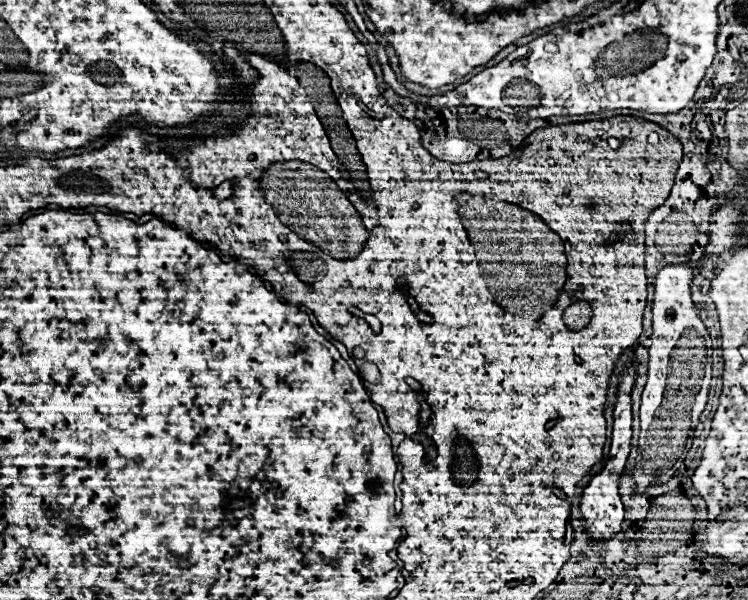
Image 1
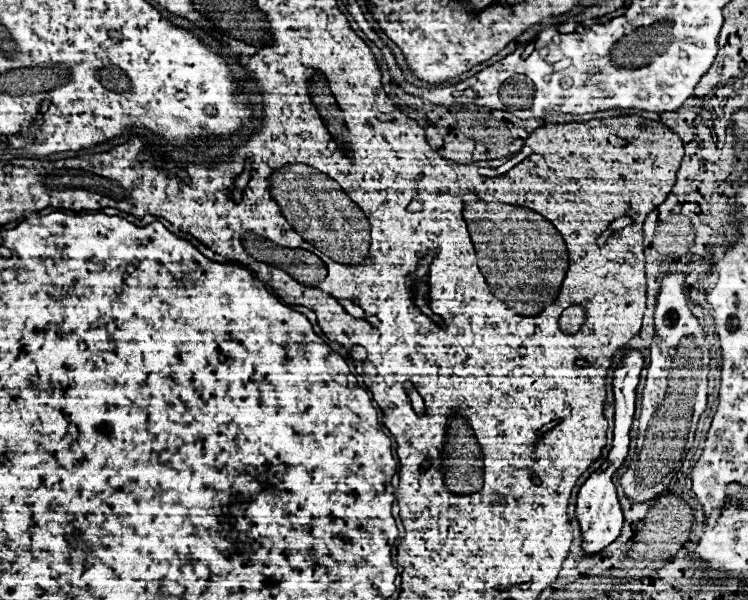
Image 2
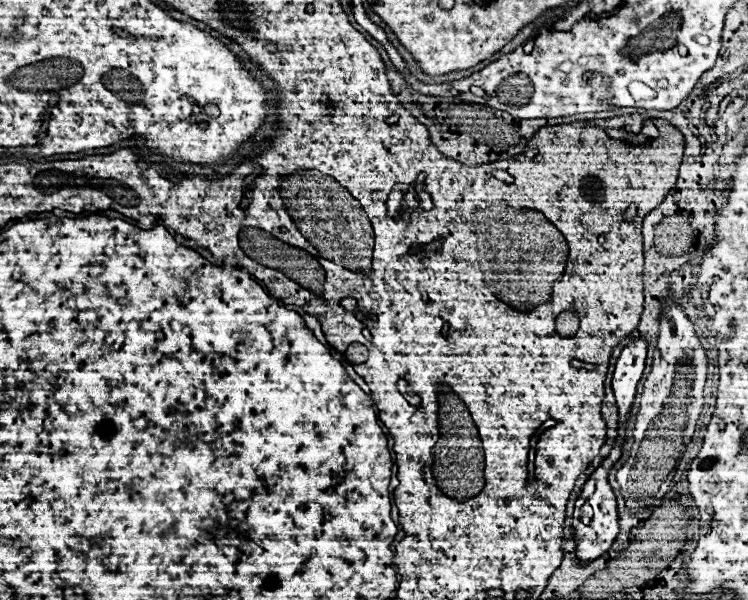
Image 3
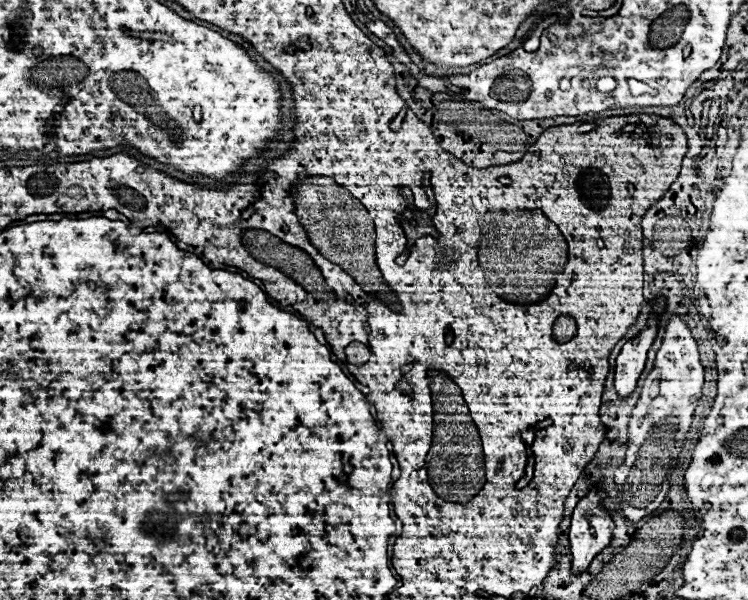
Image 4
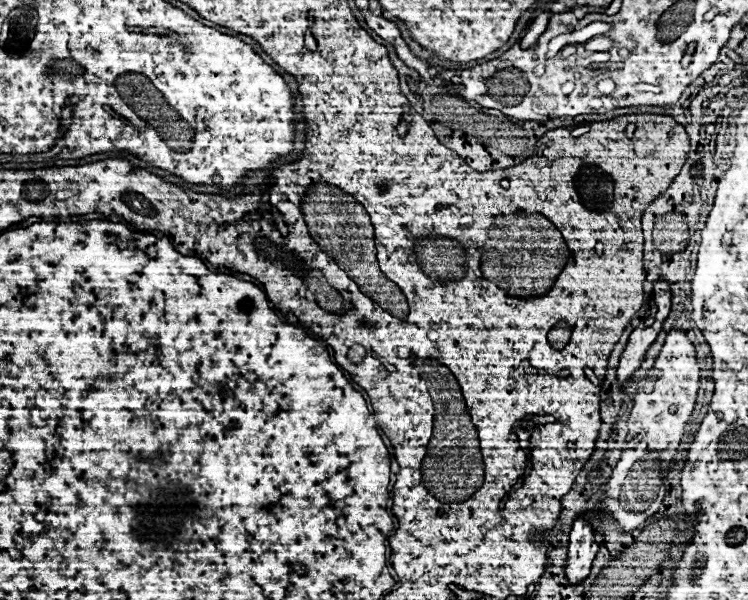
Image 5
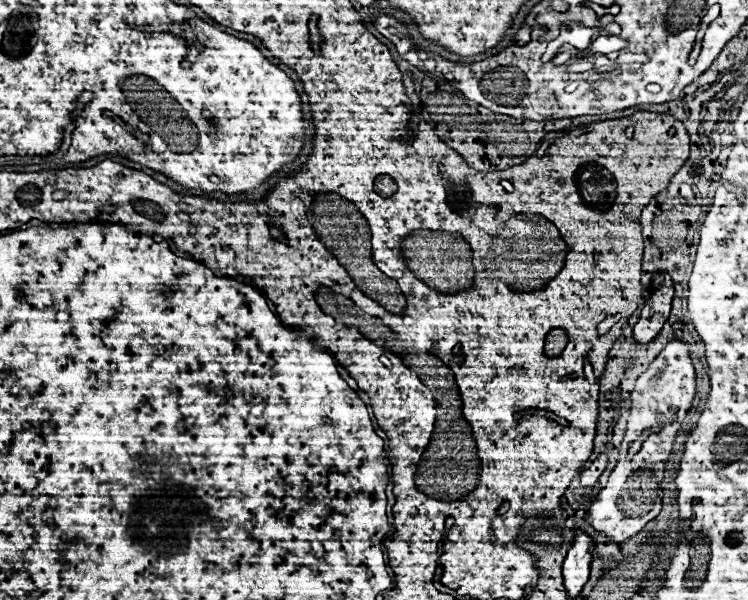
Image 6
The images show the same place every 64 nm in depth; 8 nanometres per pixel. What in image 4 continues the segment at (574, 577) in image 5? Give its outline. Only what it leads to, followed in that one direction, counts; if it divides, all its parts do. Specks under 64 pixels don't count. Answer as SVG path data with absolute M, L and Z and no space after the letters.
M592 488L584 498L578 500L572 524L570 524L570 544L572 544L572 572L586 572L590 562L610 546L612 532L616 528L610 510L604 506L608 494L602 488Z

